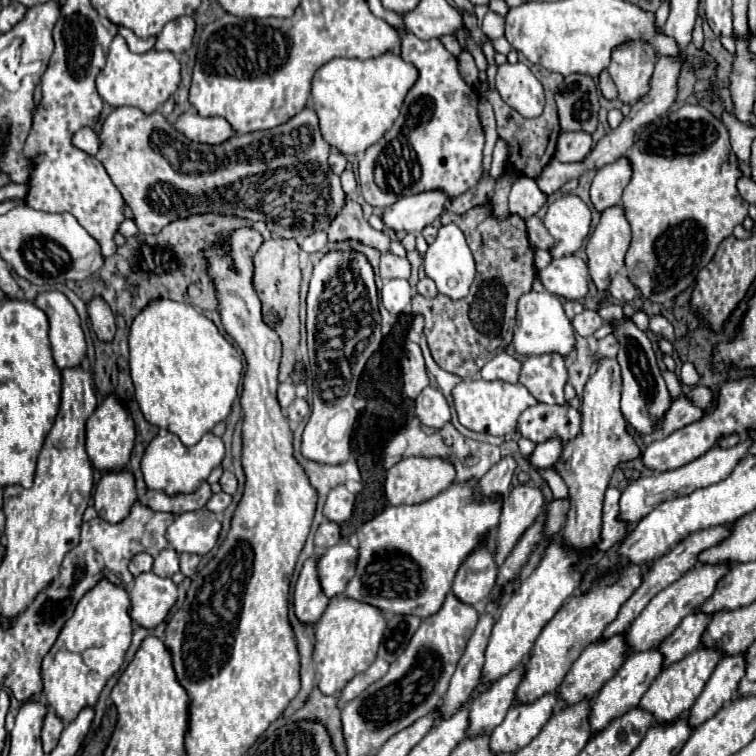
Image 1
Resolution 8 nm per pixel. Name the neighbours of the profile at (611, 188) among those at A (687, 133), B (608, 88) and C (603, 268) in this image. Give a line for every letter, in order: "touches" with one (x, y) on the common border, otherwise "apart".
A: touches (629, 179)
B: apart
C: touches (610, 207)

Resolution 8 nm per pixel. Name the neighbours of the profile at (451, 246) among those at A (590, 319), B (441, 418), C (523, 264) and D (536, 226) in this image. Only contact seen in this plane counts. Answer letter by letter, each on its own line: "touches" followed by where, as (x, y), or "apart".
A: apart
B: apart
C: touches (470, 251)
D: apart

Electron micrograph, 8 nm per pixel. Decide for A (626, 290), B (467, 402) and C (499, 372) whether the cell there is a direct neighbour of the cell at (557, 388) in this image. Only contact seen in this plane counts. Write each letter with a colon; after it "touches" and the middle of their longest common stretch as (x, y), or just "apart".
A: apart
B: touches (529, 391)
C: touches (518, 371)

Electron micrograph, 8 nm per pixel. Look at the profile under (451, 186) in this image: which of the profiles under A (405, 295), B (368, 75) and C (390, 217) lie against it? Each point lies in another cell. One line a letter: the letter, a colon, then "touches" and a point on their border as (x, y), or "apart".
A: apart
B: touches (402, 102)
C: touches (417, 193)

